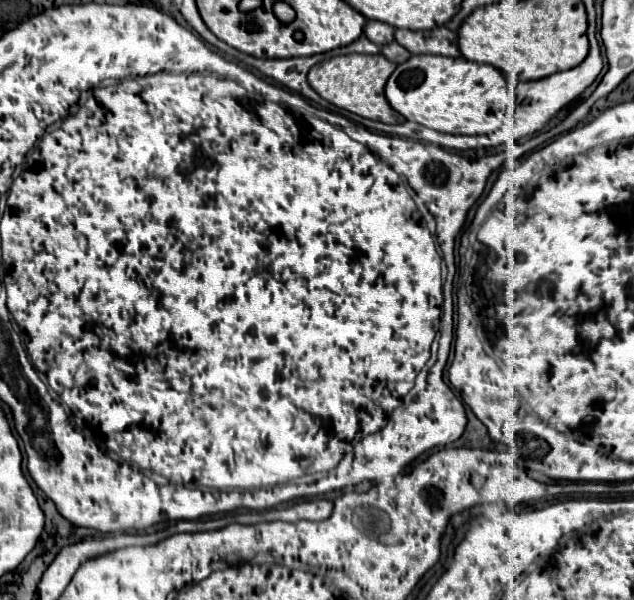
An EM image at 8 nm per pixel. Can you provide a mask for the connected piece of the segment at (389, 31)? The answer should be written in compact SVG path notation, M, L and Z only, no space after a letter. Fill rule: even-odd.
M367 21L363 33L365 33L365 37L367 37L369 41L373 41L373 43L379 45L379 47L385 45L385 43L391 43L391 41L395 39L395 37L393 37L395 29L393 29L391 25L387 25L387 23L381 23L381 21Z

